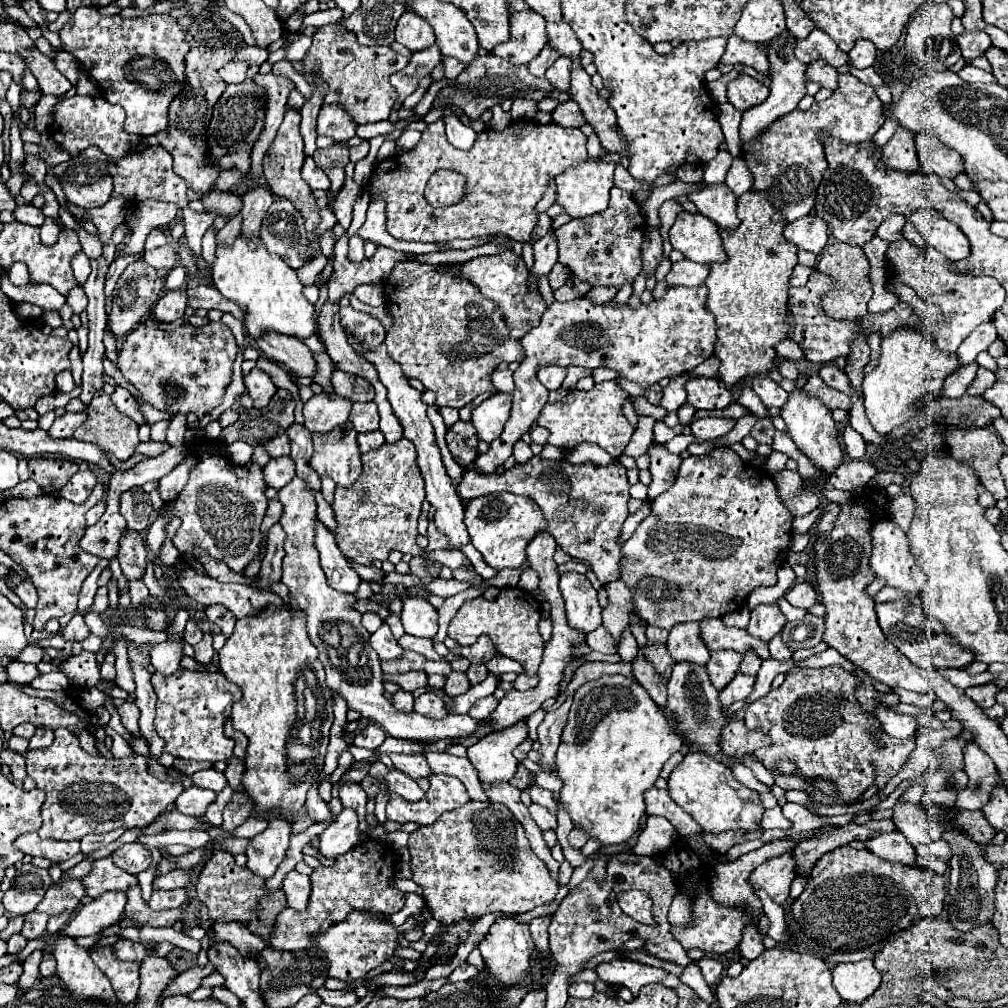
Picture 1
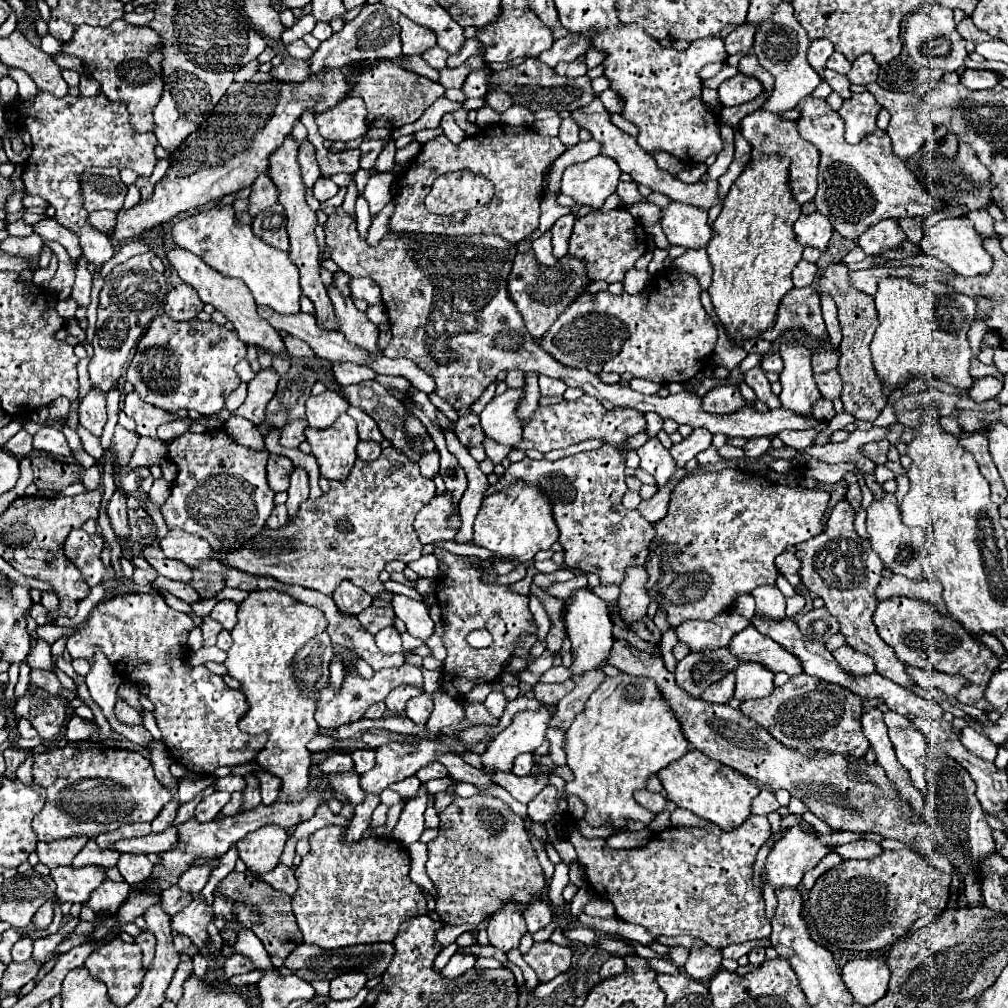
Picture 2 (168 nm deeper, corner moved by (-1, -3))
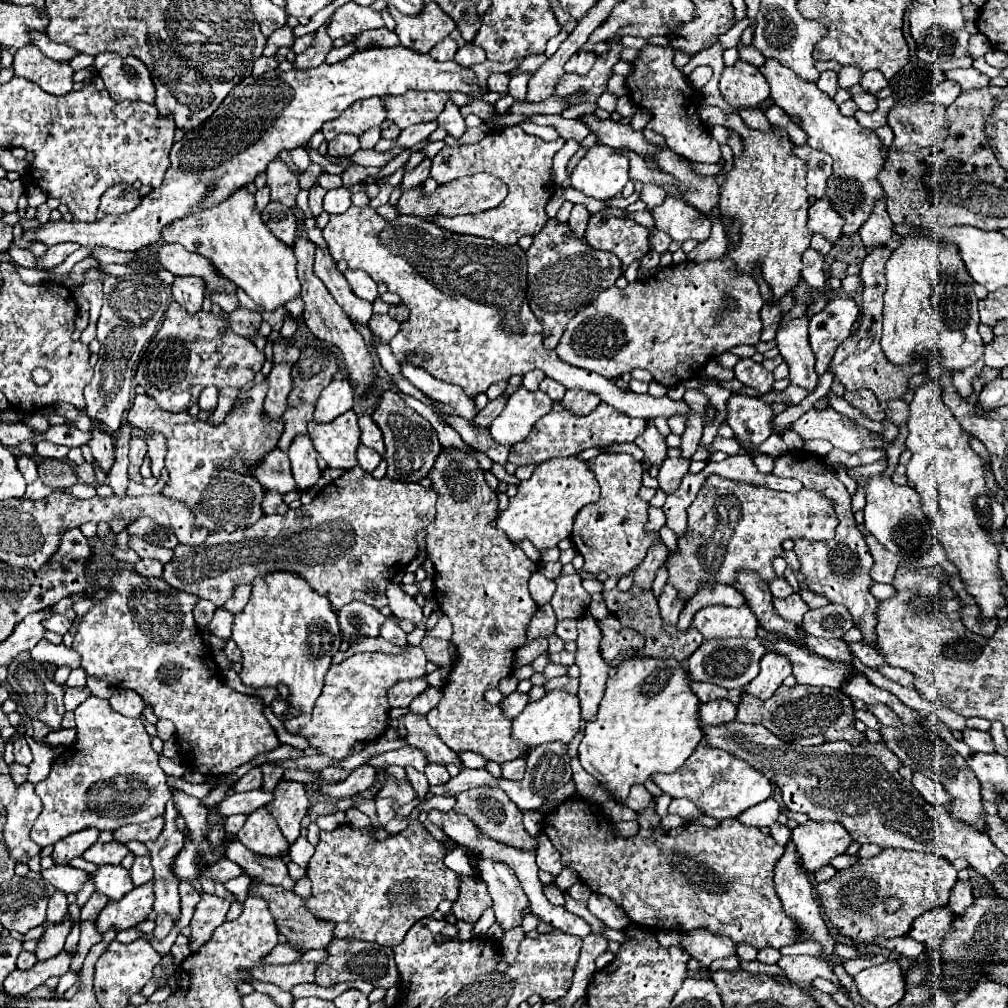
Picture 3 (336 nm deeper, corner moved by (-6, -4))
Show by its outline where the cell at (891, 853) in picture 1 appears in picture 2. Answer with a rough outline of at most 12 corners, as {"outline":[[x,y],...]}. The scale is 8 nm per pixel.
{"outline":[[857,840],[837,846],[843,860],[863,860],[879,856],[877,842]]}

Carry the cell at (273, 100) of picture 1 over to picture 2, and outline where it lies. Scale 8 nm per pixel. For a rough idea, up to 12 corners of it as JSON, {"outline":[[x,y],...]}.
{"outline":[[285,58],[271,70],[283,82],[303,82],[309,62]]}

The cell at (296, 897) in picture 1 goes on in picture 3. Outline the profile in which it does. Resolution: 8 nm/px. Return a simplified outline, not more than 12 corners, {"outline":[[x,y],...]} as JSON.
{"outline":[[238,839],[226,857],[256,881],[294,889],[286,863],[260,857]]}

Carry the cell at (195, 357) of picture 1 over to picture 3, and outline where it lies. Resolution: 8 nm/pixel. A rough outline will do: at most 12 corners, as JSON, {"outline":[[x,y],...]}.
{"outline":[[174,301],[136,383],[182,413],[262,365],[222,317]]}

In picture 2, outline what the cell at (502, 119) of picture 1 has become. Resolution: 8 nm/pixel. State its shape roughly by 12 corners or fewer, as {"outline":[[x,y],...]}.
{"outline":[[497,86],[485,94],[485,100],[497,112],[513,104],[511,96]]}

